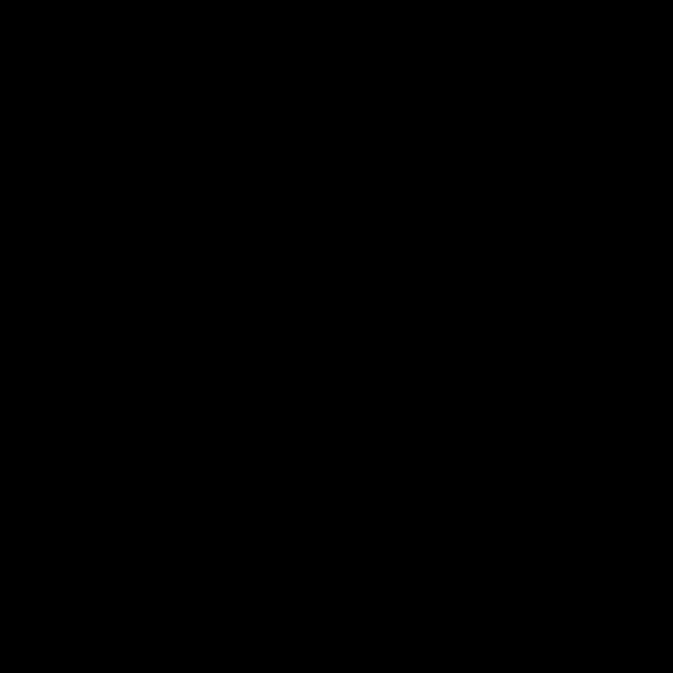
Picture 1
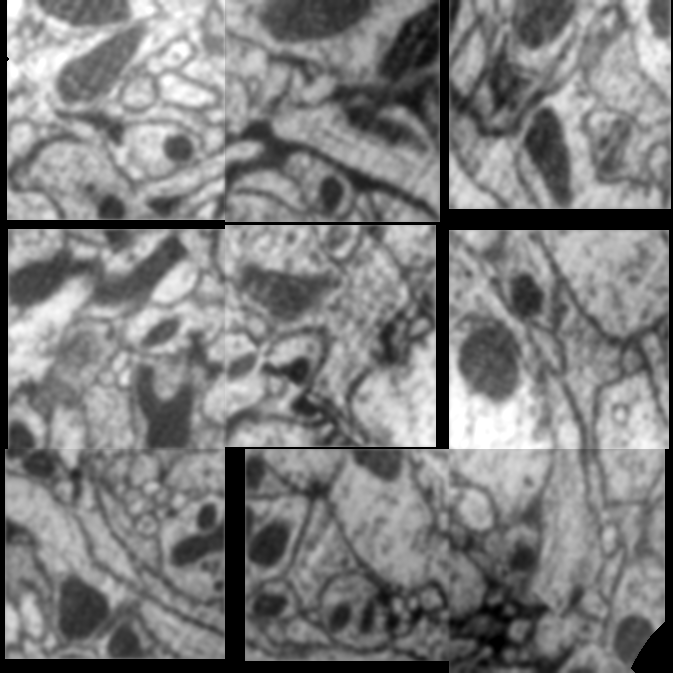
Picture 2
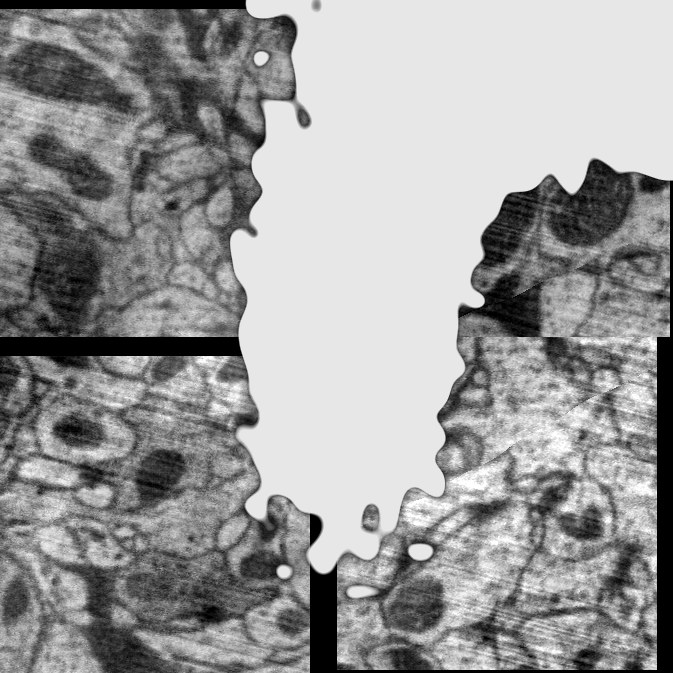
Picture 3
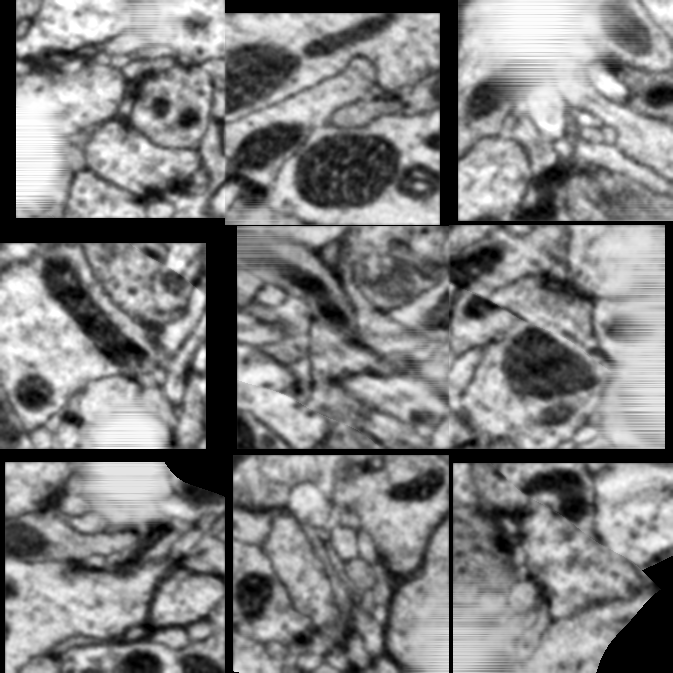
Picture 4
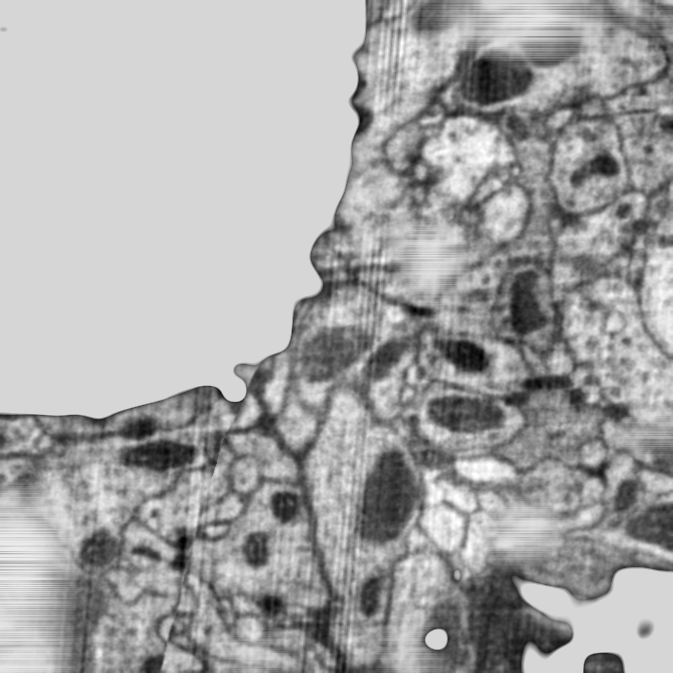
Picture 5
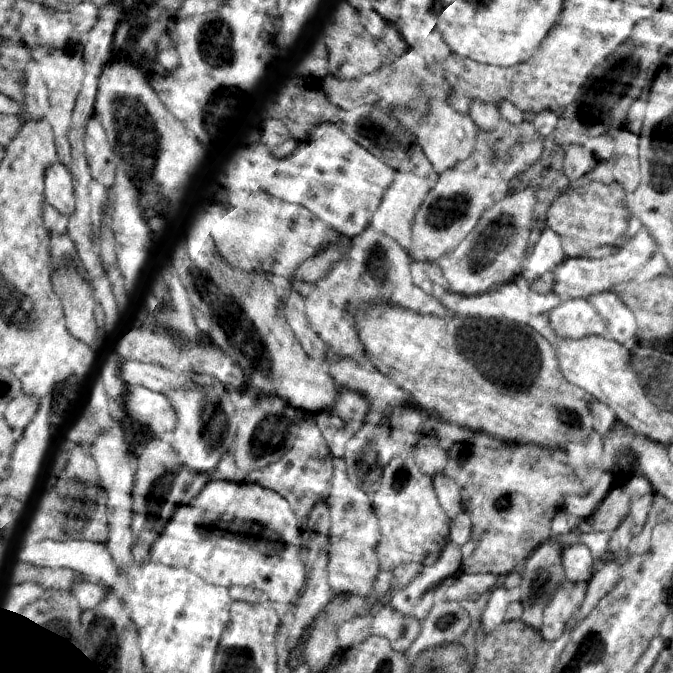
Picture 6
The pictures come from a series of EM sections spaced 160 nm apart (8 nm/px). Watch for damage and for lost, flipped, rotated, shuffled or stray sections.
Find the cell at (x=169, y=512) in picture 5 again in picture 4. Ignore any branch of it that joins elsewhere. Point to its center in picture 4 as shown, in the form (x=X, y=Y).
(x=103, y=399)

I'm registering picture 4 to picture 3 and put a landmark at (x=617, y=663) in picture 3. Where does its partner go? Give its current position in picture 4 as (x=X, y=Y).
(x=560, y=496)

